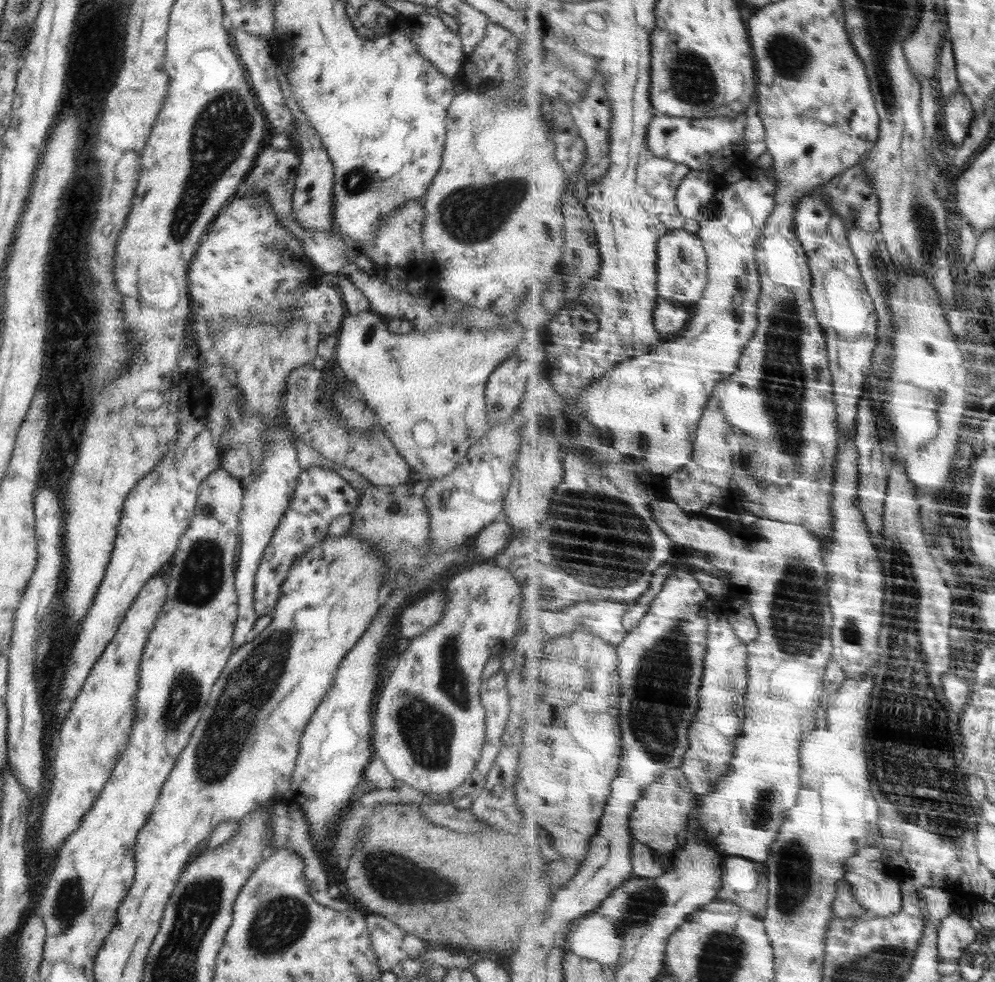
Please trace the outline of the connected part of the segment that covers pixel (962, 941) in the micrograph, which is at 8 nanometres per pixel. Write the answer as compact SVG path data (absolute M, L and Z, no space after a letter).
M952 914L944 920L940 938L938 938L941 958L944 961L958 961L969 950L969 946L978 941L978 926L974 921L960 914Z

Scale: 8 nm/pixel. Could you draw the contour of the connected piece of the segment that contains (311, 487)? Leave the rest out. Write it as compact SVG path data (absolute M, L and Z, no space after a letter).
M316 466L302 469L290 506L284 512L284 518L280 520L256 572L254 611L258 617L272 616L282 593L282 584L298 556L305 556L308 550L322 543L329 534L330 522L334 518L340 518L344 514L351 515L358 508L358 496L358 491L334 469Z

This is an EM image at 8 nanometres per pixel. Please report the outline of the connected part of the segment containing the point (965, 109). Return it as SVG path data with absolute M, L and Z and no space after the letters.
M963 90L946 101L944 113L947 132L954 144L959 146L970 135L975 119L974 106Z

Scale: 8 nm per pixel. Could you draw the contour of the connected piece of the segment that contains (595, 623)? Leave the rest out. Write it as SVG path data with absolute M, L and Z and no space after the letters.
M618 600L592 602L586 602L586 604L582 602L562 612L542 610L540 612L542 628L552 638L560 638L576 630L586 630L586 632L594 632L596 636L602 636L610 644L623 643L629 632L622 627L622 617L628 612L630 604L624 604Z

